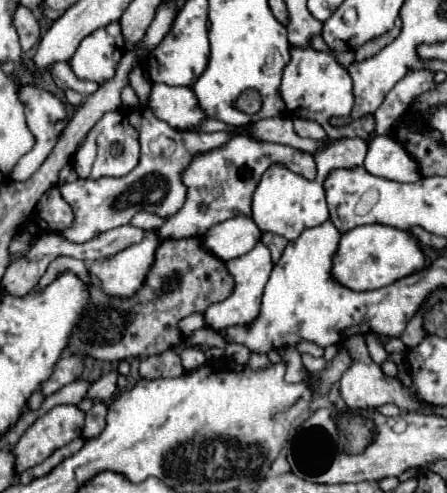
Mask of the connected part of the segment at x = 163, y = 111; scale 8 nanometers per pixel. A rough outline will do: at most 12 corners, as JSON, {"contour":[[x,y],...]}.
{"contour":[[152,83],[148,109],[174,129],[206,115],[190,87]]}

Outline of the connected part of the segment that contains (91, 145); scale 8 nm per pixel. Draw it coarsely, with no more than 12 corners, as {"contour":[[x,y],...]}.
{"contour":[[126,111],[106,113],[78,153],[78,177],[124,177],[140,157]]}

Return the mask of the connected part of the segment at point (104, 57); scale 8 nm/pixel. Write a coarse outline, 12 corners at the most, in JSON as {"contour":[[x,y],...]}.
{"contour":[[120,23],[90,33],[68,61],[82,81],[114,77],[126,49]]}

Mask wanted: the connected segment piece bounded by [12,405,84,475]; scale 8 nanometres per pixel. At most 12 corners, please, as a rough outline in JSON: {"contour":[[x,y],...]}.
{"contour":[[56,405],[12,449],[16,475],[80,437],[84,413]]}

